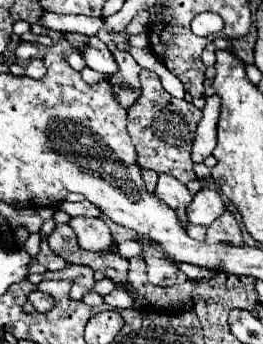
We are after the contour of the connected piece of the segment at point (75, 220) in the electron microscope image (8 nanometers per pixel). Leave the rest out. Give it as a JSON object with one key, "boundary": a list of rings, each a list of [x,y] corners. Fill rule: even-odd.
{"boundary":[[[72,217],[68,223],[76,235],[78,235],[78,245],[80,249],[86,251],[104,251],[112,243],[112,235],[108,225],[102,219],[92,219],[92,217]]]}

